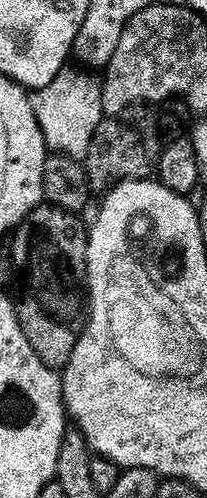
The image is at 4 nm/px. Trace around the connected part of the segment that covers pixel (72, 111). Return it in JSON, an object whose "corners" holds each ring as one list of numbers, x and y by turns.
{"corners":[[64,71,49,87,34,94,31,106,48,150,72,159,86,158,93,135,105,119,100,90,87,77]]}

